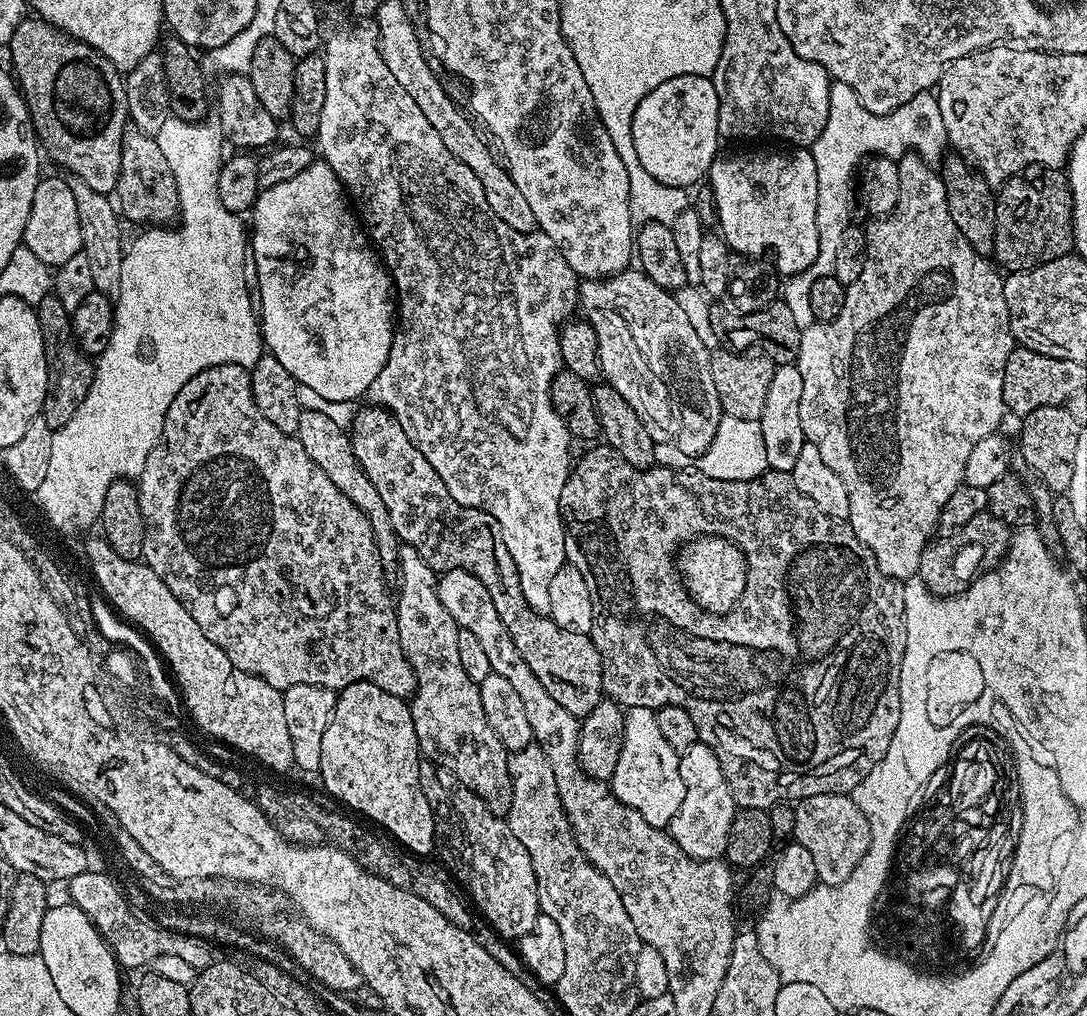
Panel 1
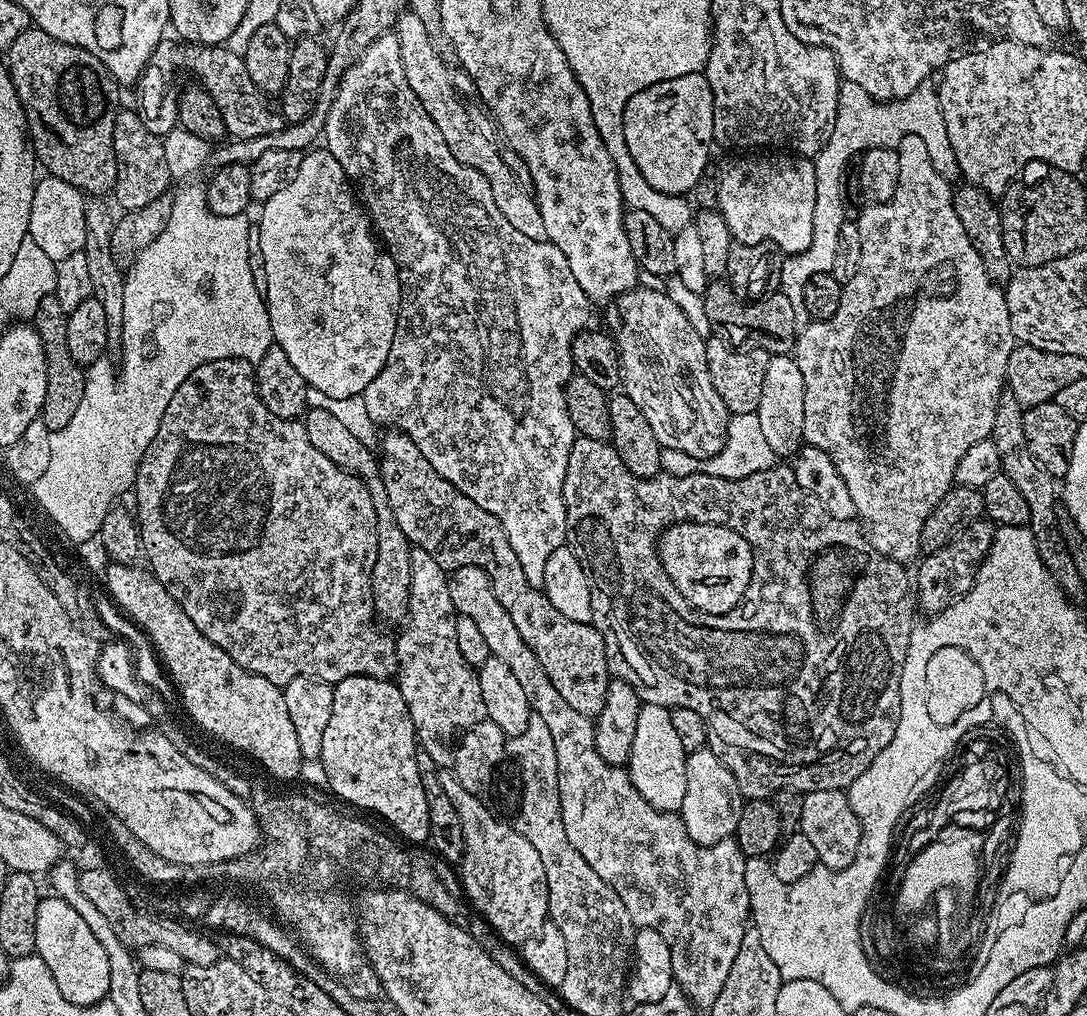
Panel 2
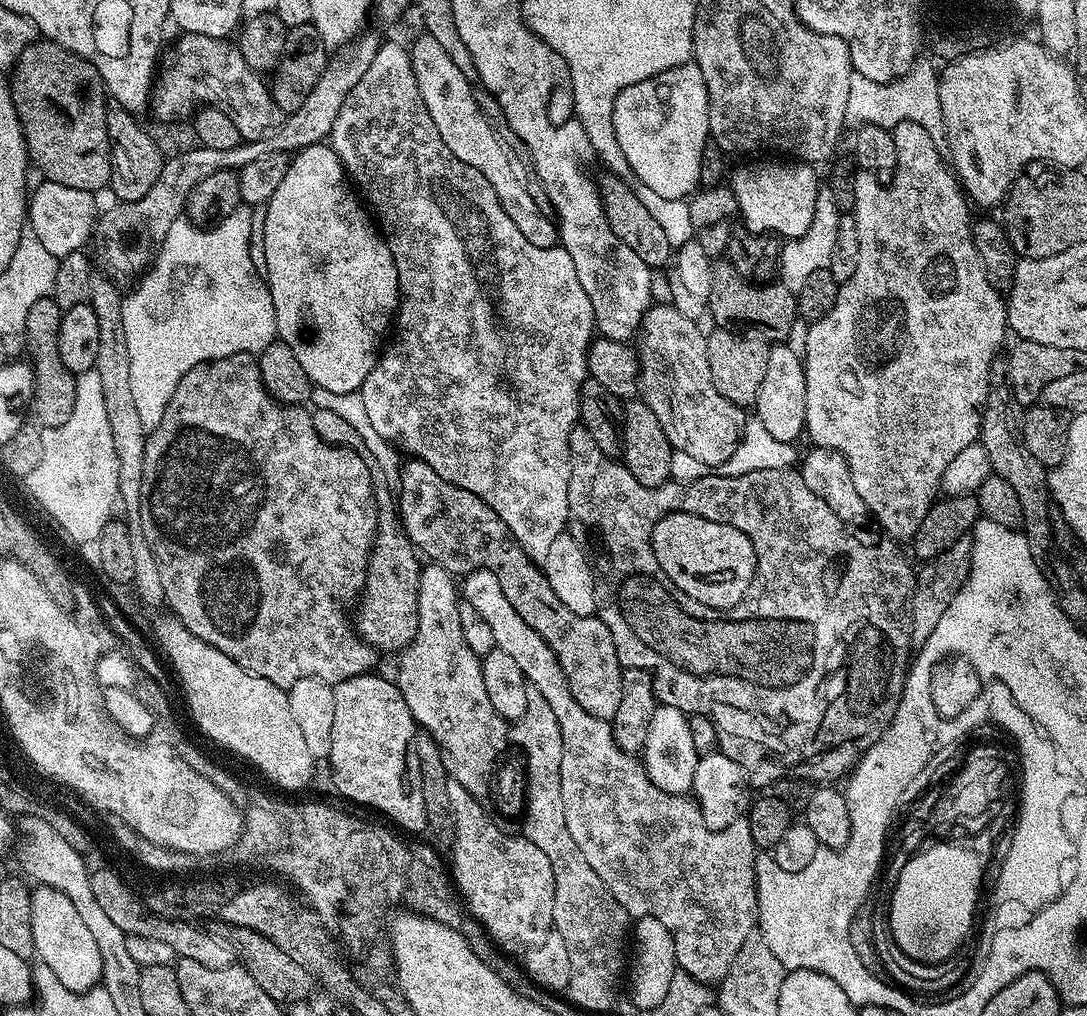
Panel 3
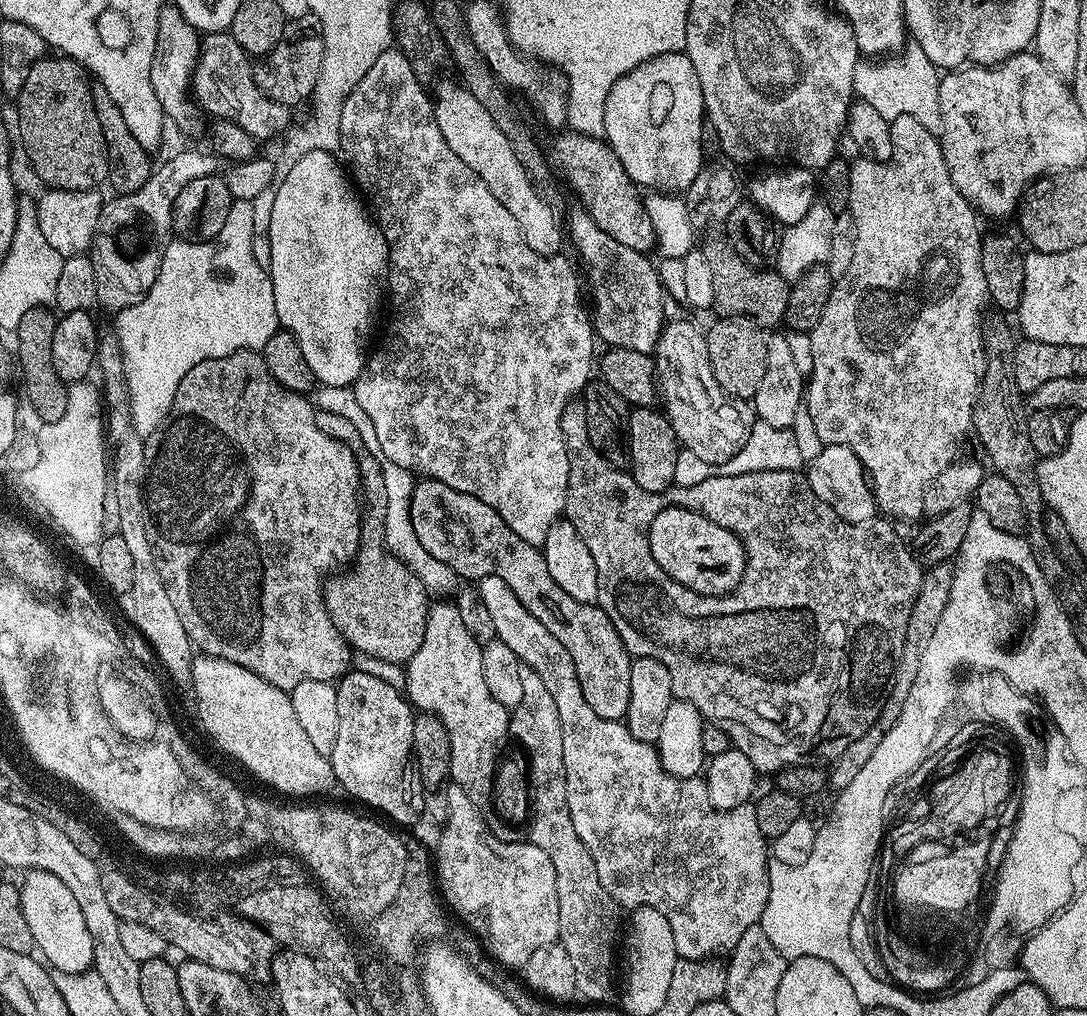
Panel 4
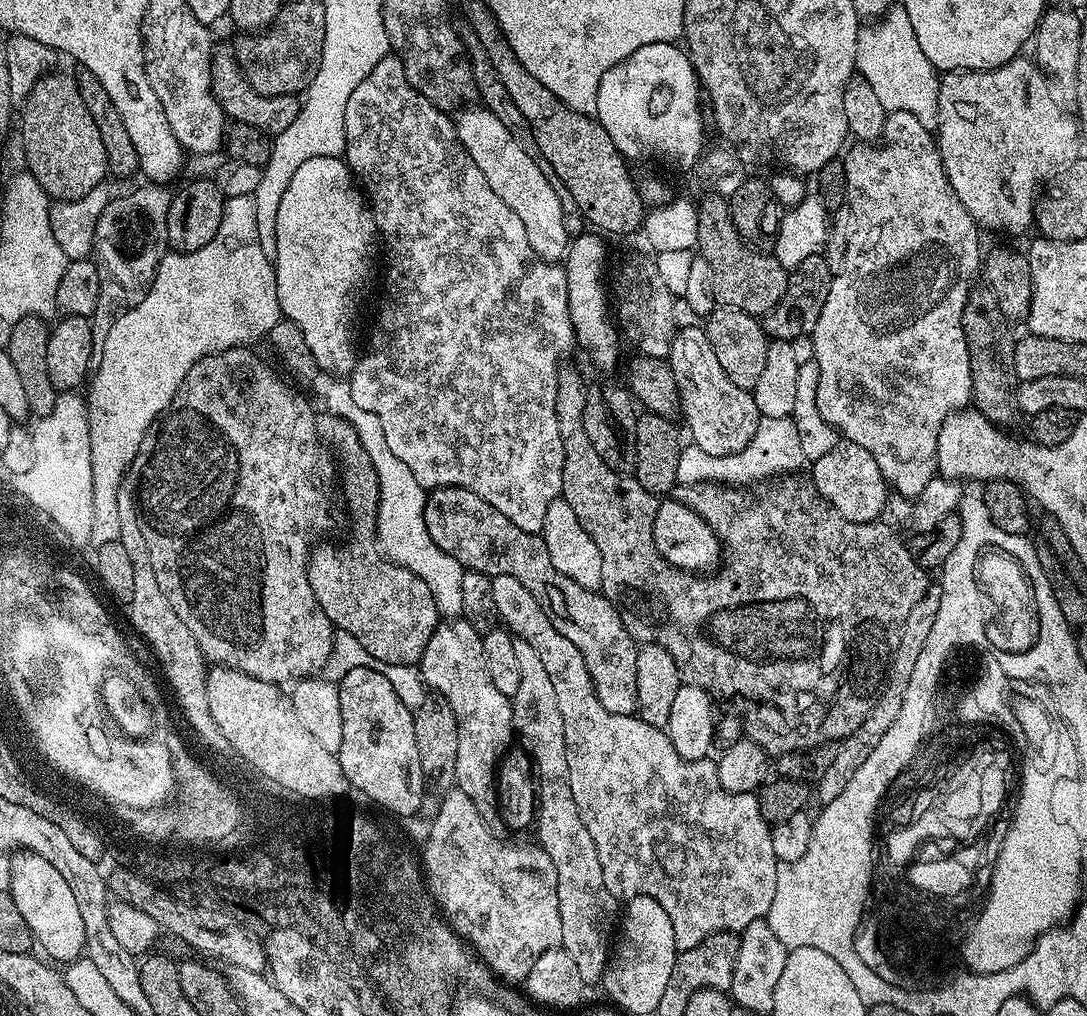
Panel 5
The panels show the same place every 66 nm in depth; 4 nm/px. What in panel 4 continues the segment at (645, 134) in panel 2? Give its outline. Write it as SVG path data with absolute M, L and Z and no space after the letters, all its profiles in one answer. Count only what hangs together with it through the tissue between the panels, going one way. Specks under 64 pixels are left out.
M667 52L644 60L622 78L618 78L606 98L603 139L607 140L614 154L618 154L622 170L626 170L632 181L644 190L659 190L665 194L684 194L687 191L706 164L704 128L706 132L702 86L698 82L698 74L694 74L690 58L683 52Z

